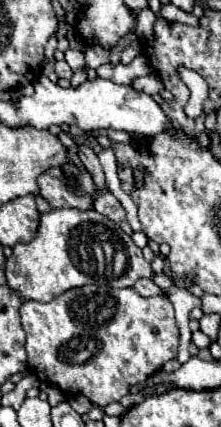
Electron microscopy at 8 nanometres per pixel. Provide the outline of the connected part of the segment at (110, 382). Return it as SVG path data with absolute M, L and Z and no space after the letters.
M87 285L65 291L47 303L27 301L21 307L21 323L27 333L27 365L33 375L41 383L59 387L67 395L83 395L99 407L119 401L133 385L141 385L155 371L161 371L167 361L177 357L179 347L179 327L171 301L165 295L145 299L131 287L113 289Z

